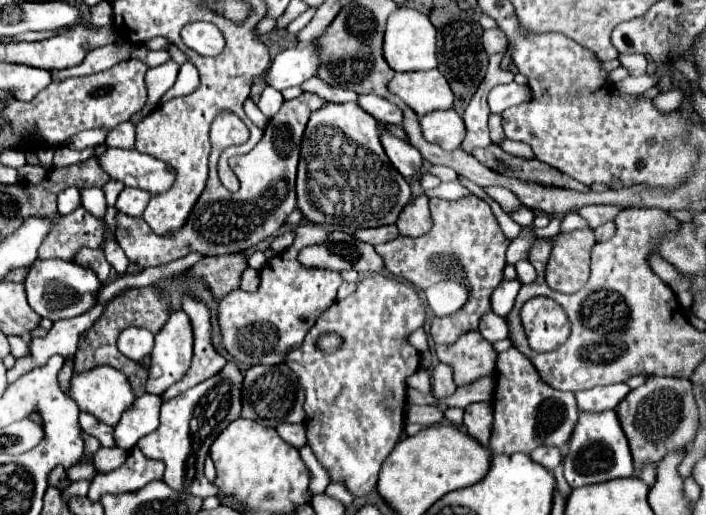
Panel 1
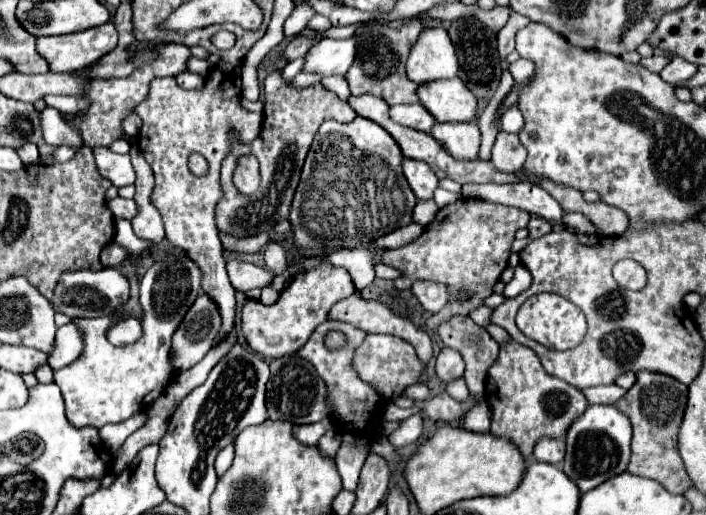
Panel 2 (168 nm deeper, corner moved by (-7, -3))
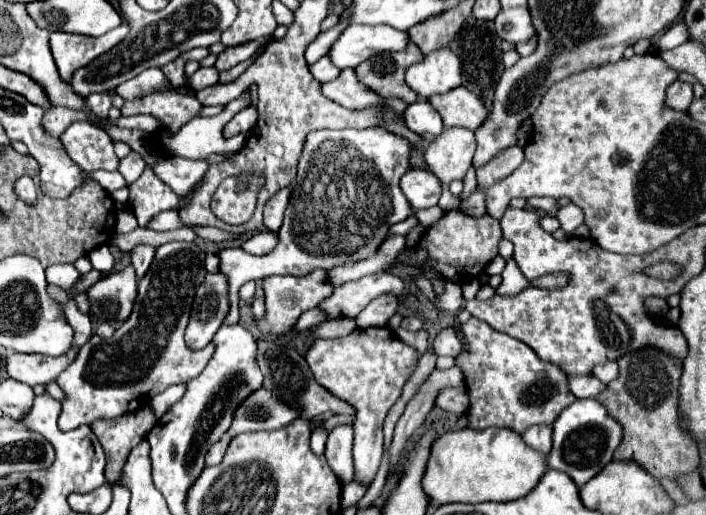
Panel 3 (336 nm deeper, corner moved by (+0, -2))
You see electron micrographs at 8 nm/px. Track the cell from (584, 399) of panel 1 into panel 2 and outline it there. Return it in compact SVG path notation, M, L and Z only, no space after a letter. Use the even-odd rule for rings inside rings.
M606 384L606 386L592 386L582 390L584 396L588 396L588 404L614 404L618 398L624 396L624 388L616 384Z

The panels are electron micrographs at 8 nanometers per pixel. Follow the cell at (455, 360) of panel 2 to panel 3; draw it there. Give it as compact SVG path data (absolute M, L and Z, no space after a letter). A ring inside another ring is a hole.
M441 329L433 341L433 351L435 355L451 355L451 357L457 357L459 351L461 351L461 343L459 339L455 337L453 329Z

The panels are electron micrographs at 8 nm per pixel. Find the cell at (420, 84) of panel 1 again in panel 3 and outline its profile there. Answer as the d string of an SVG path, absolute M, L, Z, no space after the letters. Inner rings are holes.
M465 87L431 97L429 105L441 115L445 127L465 127L471 131L475 131L489 113L481 99Z

